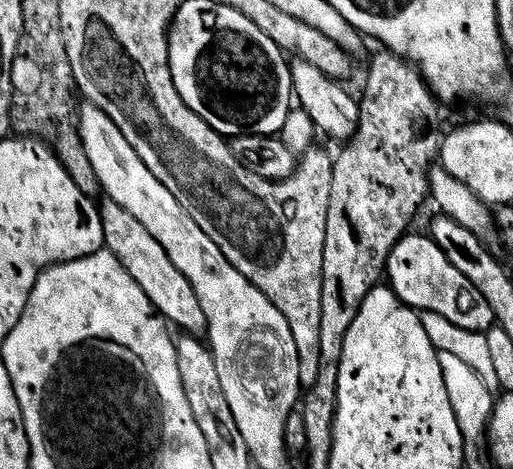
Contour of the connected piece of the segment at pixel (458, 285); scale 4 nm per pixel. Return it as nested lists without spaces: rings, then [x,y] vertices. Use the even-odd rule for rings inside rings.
[[[405,235],[404,239],[399,240],[388,259],[386,280],[396,297],[407,308],[414,308],[421,314],[442,314],[446,322],[454,322],[454,326],[462,330],[488,333],[496,324],[490,302],[486,302],[486,298],[478,294],[474,282],[470,282],[470,278],[466,278],[466,274],[462,274],[462,270],[458,270],[450,258],[446,258],[442,249],[432,241],[431,235],[412,235]]]

